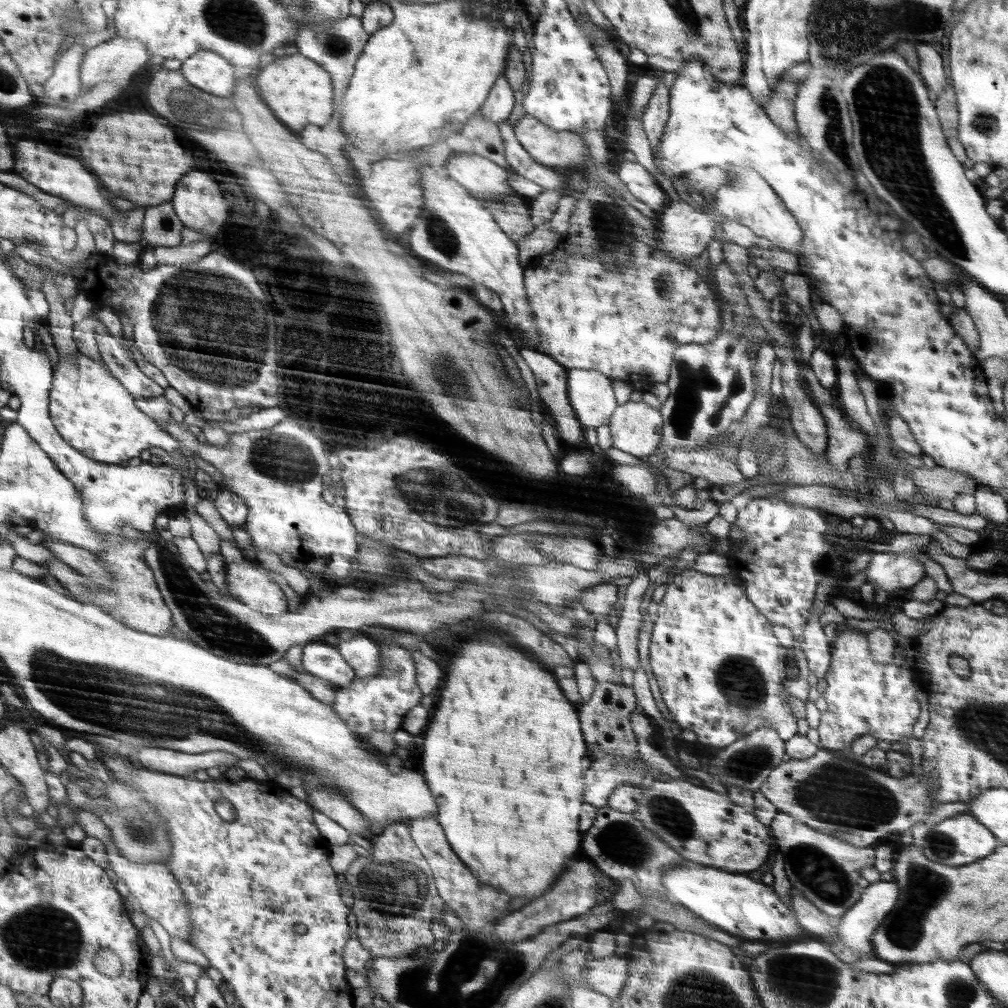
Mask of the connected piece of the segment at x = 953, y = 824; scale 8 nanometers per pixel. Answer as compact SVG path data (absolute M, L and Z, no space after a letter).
M966 812L962 813L962 816L952 816L931 825L921 849L925 854L928 852L928 860L936 860L948 866L962 866L992 854L996 848L996 837L987 825L983 825L974 815Z

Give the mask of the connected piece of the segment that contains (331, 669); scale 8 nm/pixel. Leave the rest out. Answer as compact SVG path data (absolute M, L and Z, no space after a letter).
M322 639L307 641L302 648L301 670L329 680L337 686L348 685L356 678L354 669L340 655L338 649Z

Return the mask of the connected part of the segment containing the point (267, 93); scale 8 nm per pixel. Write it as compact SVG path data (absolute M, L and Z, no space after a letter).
M299 53L272 60L259 70L254 80L263 102L276 114L275 118L294 130L302 130L307 124L325 125L332 116L332 84L327 70Z

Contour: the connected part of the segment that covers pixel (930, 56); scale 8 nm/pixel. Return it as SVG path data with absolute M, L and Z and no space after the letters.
M920 43L915 46L915 50L920 61L918 72L924 78L924 84L939 95L948 84L941 54L936 52L934 44L930 43Z

